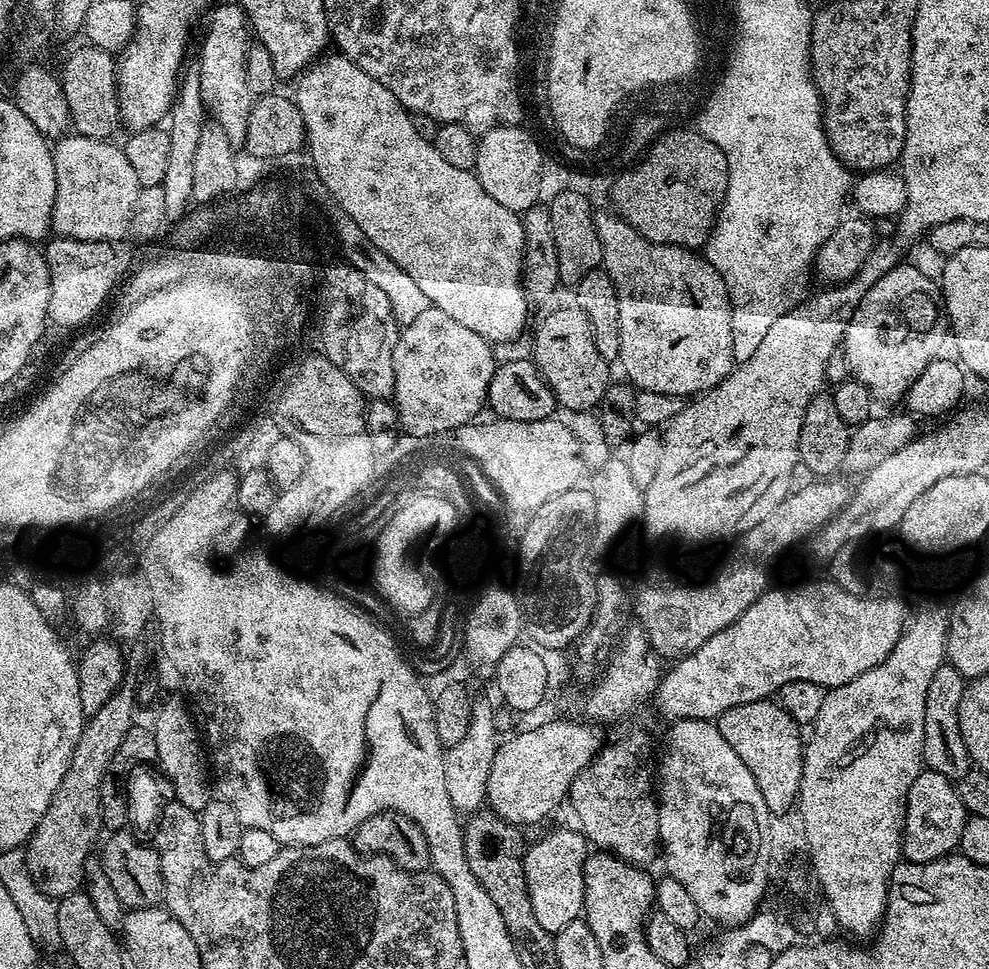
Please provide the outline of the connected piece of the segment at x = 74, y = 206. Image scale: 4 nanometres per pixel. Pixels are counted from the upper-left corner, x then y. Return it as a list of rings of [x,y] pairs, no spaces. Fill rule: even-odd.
[[[68,134],[55,141],[51,151],[57,176],[57,194],[52,206],[51,227],[55,230],[57,228],[61,237],[117,242],[116,240],[122,239],[130,232],[132,215],[142,185],[138,182],[138,174],[134,174],[134,166],[130,166],[123,147],[119,143],[112,143],[116,142],[95,140],[79,134]]]

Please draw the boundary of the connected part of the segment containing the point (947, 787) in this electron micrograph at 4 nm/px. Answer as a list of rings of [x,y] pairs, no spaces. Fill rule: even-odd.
[[[921,770],[910,786],[904,815],[902,856],[909,864],[925,864],[940,856],[955,853],[960,847],[964,823],[970,813],[956,793],[956,784],[949,777],[931,770]]]

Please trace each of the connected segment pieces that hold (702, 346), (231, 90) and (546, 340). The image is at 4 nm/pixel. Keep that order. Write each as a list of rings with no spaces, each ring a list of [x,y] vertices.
[[[595,211],[593,220],[600,245],[607,248],[607,253],[603,254],[601,265],[604,271],[614,275],[613,282],[619,294],[619,358],[617,360],[619,367],[622,366],[627,378],[637,387],[635,388],[637,391],[667,394],[671,398],[696,396],[721,384],[731,374],[736,365],[732,352],[732,304],[729,302],[728,287],[725,286],[721,274],[699,253],[687,248],[674,247],[672,244],[651,244],[644,239],[644,236],[636,228],[626,223],[619,215],[611,211],[608,212]]]
[[[234,2],[220,4],[211,9],[208,33],[200,46],[200,93],[211,123],[222,126],[226,138],[233,146],[243,145],[254,97],[248,81],[248,61],[250,59],[250,25],[248,15]]]
[[[578,307],[555,311],[539,322],[536,337],[532,340],[530,359],[540,371],[540,379],[548,383],[548,389],[561,409],[593,411],[608,395],[610,364],[600,357],[598,346],[594,346],[592,323]]]

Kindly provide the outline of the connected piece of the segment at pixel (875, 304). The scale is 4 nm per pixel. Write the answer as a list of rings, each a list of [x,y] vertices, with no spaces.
[[[901,262],[884,274],[864,295],[861,305],[865,309],[868,307],[868,314],[859,313],[849,321],[842,345],[849,375],[864,385],[877,403],[901,401],[913,385],[914,379],[922,374],[922,370],[932,360],[939,357],[939,350],[943,348],[944,338],[946,340],[948,334],[942,323],[939,303],[932,296],[934,290],[936,291],[935,285],[932,286],[929,278],[920,269]]]

